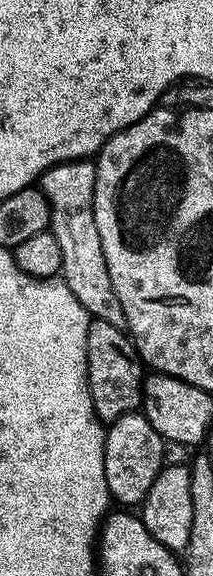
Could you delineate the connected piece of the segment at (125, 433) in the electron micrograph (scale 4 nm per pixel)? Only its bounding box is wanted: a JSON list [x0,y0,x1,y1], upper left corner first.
[104,411,167,505]

